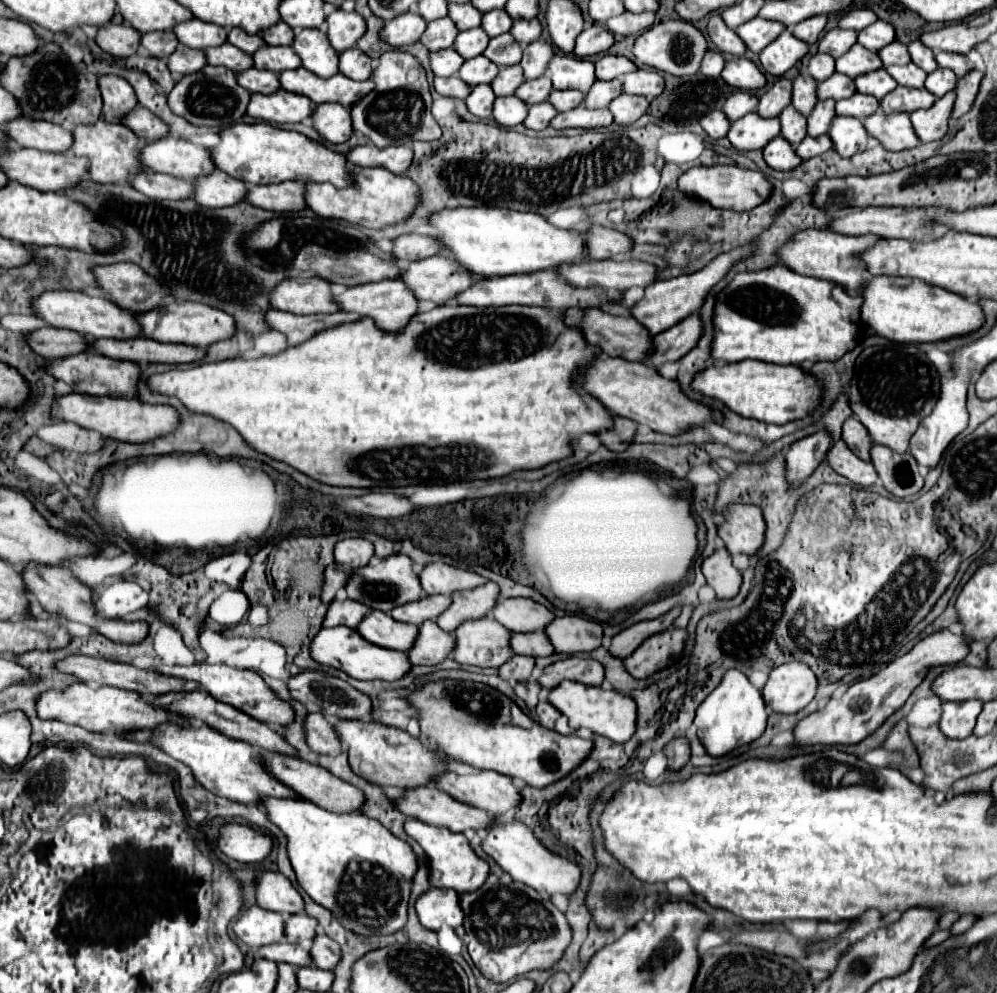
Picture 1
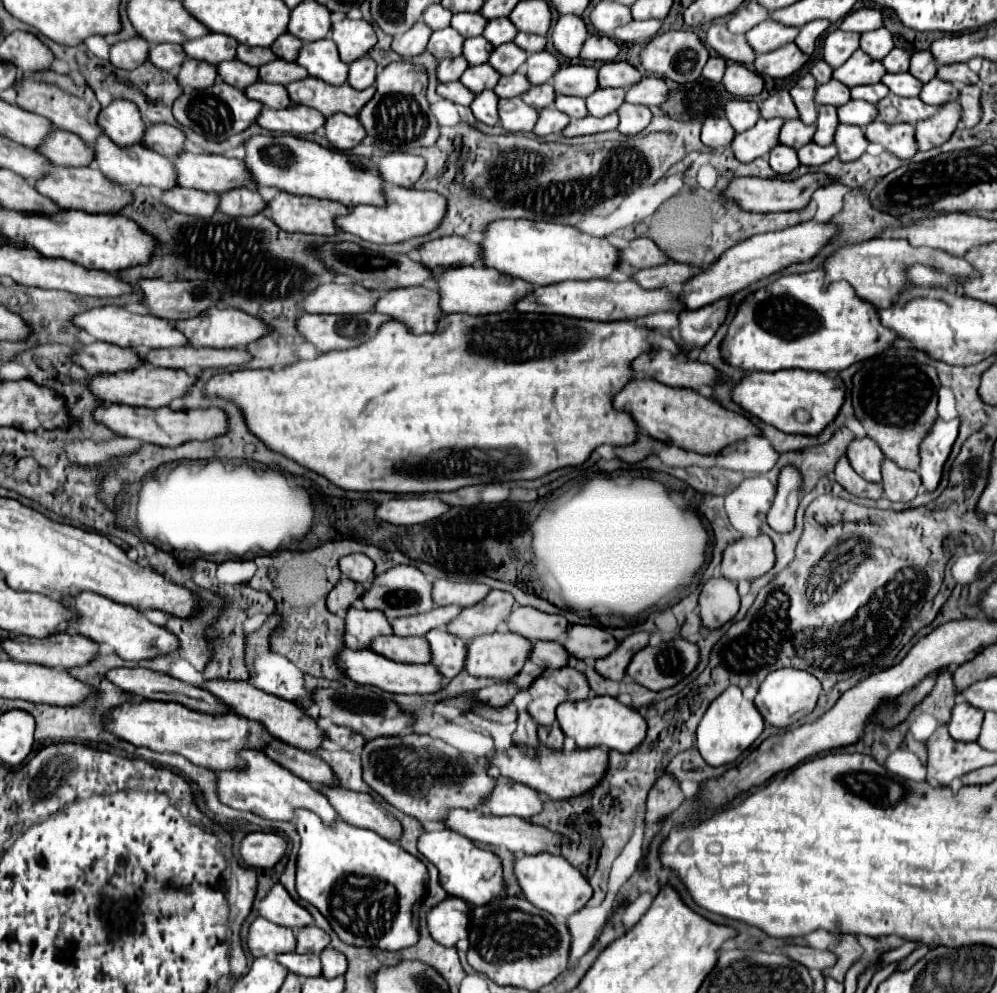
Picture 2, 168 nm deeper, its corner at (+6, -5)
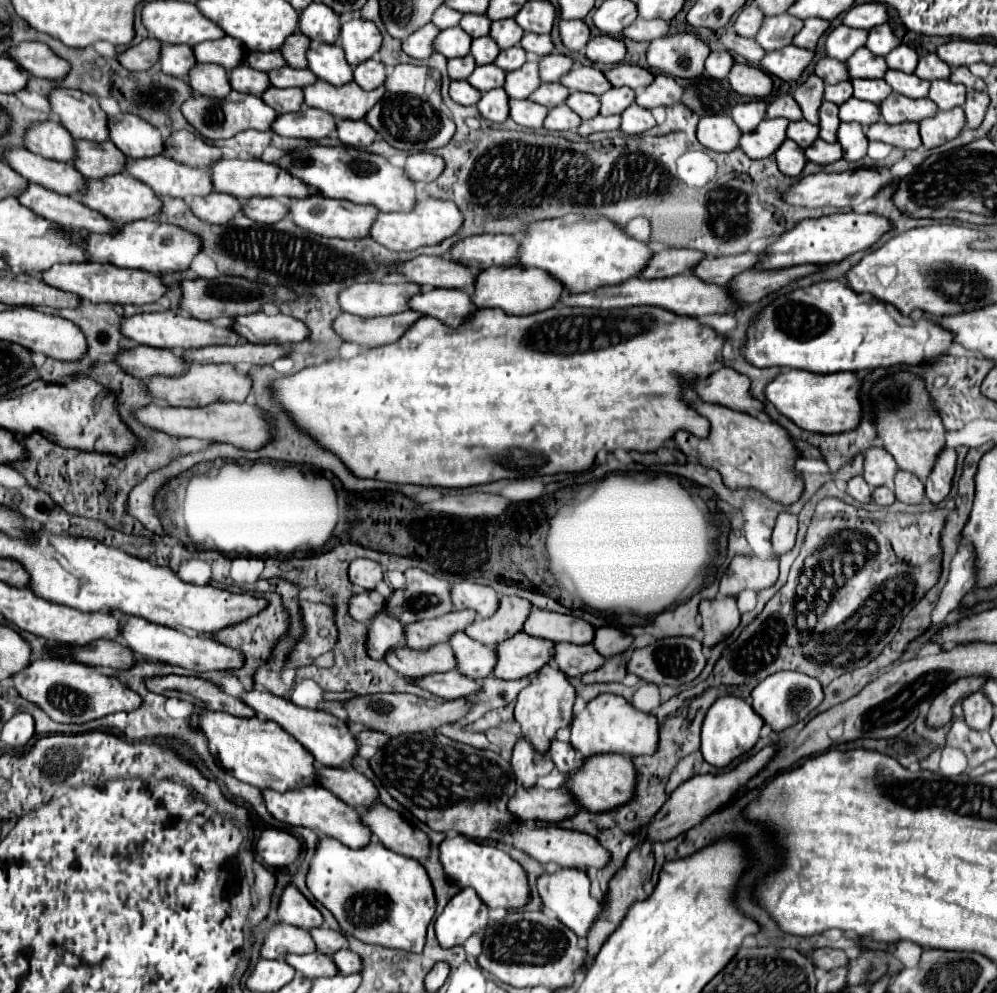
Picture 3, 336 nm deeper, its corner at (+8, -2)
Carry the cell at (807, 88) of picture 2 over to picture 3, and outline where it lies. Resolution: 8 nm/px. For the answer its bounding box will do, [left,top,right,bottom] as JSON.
[794,74,824,124]

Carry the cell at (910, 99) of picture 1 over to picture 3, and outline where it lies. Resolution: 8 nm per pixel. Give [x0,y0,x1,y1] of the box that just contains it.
[880,92,938,124]

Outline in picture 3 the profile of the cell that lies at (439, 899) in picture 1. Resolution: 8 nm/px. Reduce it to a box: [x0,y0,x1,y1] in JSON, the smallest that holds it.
[436,888,488,948]

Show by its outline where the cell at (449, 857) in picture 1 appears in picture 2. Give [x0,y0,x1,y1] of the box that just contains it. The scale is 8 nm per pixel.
[418,829,504,905]

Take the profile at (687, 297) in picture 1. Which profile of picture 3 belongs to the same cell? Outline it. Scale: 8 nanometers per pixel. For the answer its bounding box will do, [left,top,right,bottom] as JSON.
[760,212,894,268]

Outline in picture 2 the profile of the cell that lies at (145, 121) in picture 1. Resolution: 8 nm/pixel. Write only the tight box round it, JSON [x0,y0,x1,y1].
[142,123,186,157]

